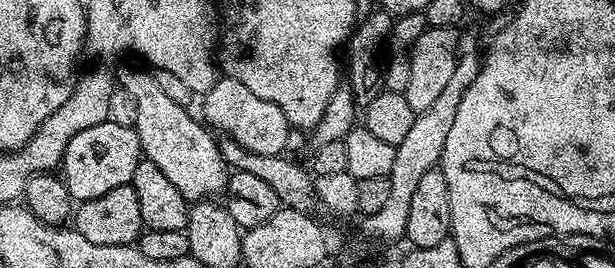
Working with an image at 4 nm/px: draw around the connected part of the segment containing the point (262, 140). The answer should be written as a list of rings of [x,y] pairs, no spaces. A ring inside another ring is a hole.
[[[222,75],[215,82],[215,86],[211,86],[211,90],[204,92],[203,100],[205,100],[204,123],[222,137],[234,139],[239,146],[253,154],[279,156],[288,149],[291,126],[283,110],[279,110],[275,102],[267,102],[251,94],[251,90],[243,86],[243,82],[235,82],[235,78]]]

